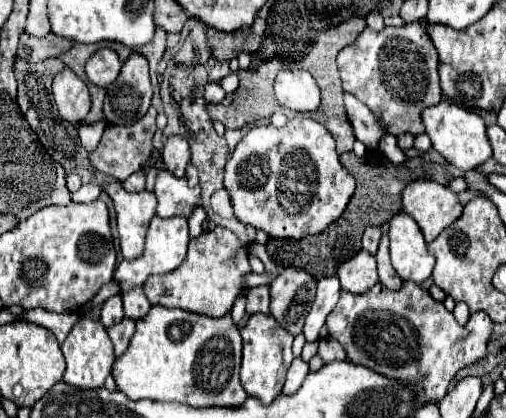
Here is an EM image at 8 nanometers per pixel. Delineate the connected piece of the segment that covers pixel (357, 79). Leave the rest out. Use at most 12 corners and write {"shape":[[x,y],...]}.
{"shape":[[419,21],[339,51],[343,91],[395,137],[443,97]]}

